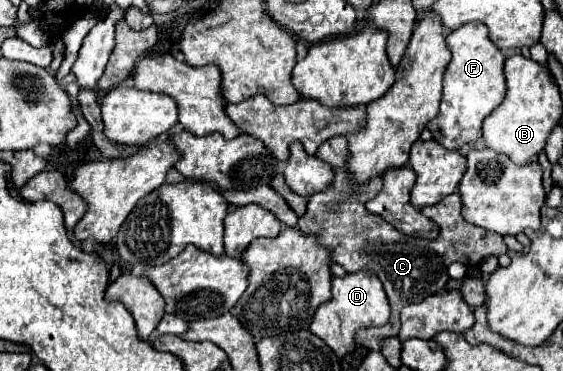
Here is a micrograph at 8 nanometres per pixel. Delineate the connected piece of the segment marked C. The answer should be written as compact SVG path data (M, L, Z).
M334 136L326 140L318 152L318 158L324 158L334 168L334 184L330 190L324 190L322 194L314 194L308 198L308 208L304 216L298 220L298 228L306 234L316 234L320 242L334 250L332 260L342 264L348 272L358 270L370 270L374 272L380 282L384 284L384 292L390 300L392 314L386 326L380 328L366 328L356 334L356 342L360 346L366 346L368 350L382 350L382 340L396 336L400 330L400 310L408 304L422 302L426 296L440 292L450 276L448 266L452 262L462 260L460 250L484 250L484 258L488 254L502 256L508 252L508 246L504 244L500 234L494 234L490 230L482 230L480 226L468 224L462 218L462 198L458 192L450 194L446 200L432 204L432 220L438 222L440 234L436 240L420 240L420 238L406 238L400 230L396 230L392 224L388 224L382 216L372 214L366 210L366 202L374 198L382 188L382 178L374 176L362 186L356 186L352 182L352 172L346 166L346 160L350 158L350 150L344 136Z

